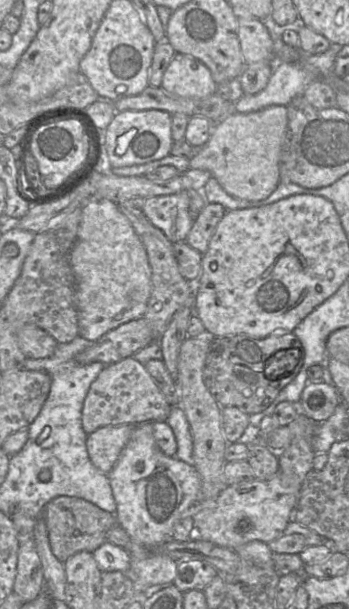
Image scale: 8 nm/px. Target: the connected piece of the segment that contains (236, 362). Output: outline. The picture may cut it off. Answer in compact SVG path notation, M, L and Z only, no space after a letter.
M292 331L272 333L266 337L255 338L242 333L237 335L215 336L210 339L203 380L221 407L237 407L251 415L265 410L288 385L295 375L289 373L278 379L268 379L264 374L265 362L281 349L298 348L302 352L302 343Z

